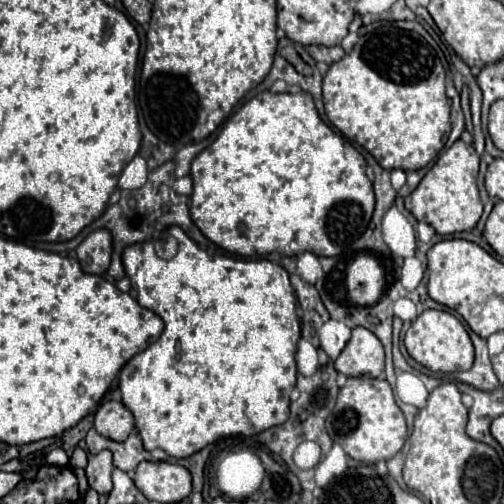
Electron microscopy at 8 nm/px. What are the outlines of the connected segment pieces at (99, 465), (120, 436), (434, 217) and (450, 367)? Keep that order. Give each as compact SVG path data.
M103 450L89 458L89 464L85 468L89 486L97 494L109 494L111 492L111 472L113 472L113 456L109 450Z
M109 400L95 414L95 430L105 438L123 442L133 430L133 414L119 400Z
M457 140L449 150L445 150L437 158L437 162L419 182L419 186L405 198L405 208L417 220L431 224L441 236L475 228L483 212L483 204L477 190L479 165L480 157L475 148L471 144L465 144L463 140Z
M425 310L419 314L405 334L405 348L419 364L433 372L457 372L473 366L473 344L465 326L457 316L443 310Z

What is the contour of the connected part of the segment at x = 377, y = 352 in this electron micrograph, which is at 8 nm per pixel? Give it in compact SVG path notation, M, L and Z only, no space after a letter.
M353 328L353 336L335 360L335 370L359 378L359 376L379 376L385 368L385 354L379 338L367 328Z

